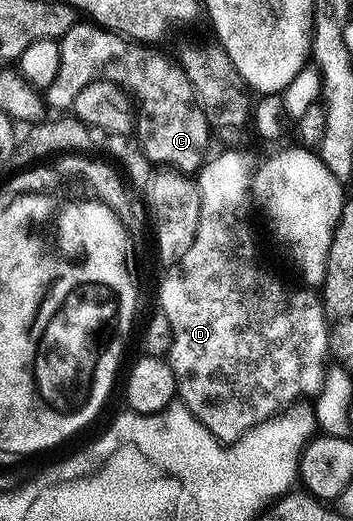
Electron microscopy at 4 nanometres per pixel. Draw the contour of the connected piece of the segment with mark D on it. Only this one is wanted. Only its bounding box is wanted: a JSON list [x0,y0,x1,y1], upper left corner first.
[158,152,330,444]

